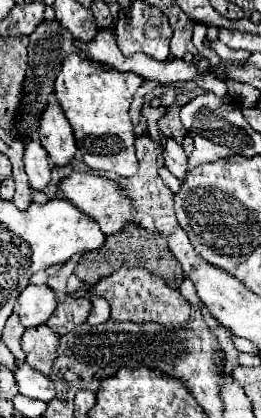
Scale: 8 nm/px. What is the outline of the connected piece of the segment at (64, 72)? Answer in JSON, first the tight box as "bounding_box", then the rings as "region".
{"bounding_box":[54,53,144,177],"region":[[[78,53],[70,55],[64,59],[62,69],[54,81],[56,89],[56,99],[60,101],[64,115],[68,117],[74,137],[76,137],[76,147],[78,147],[78,157],[94,171],[98,173],[116,173],[120,177],[132,177],[138,171],[138,159],[136,159],[136,147],[134,147],[134,125],[128,115],[130,103],[134,99],[134,93],[138,87],[144,83],[144,79],[136,73],[120,73],[114,69],[108,69],[104,63],[96,63],[90,59],[80,57]]]}

